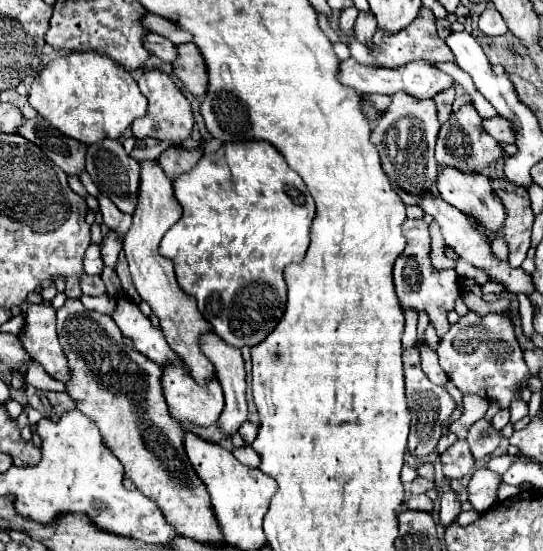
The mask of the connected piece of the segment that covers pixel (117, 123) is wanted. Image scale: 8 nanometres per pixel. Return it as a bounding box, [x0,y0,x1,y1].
[30,51,148,145]

